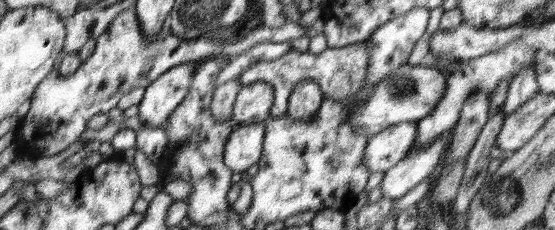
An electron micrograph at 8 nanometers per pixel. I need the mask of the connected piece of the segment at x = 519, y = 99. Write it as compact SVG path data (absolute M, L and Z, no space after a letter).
M536 62L532 63L532 65L526 65L511 81L508 97L506 97L501 108L504 119L514 113L520 105L523 105L535 94L539 93L536 75L534 75L534 65L536 65Z

